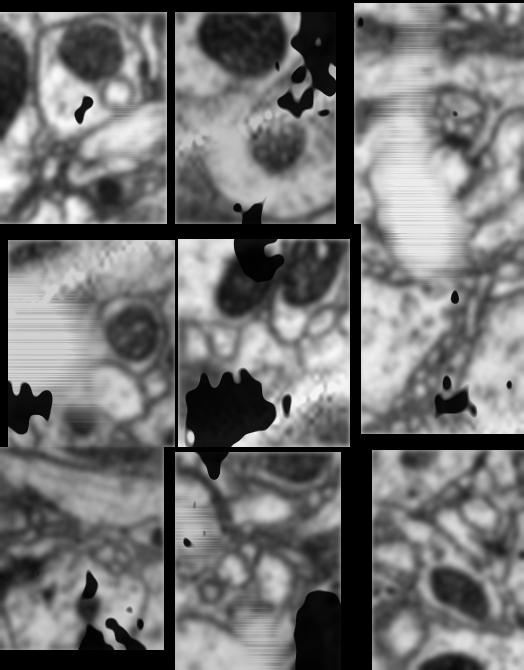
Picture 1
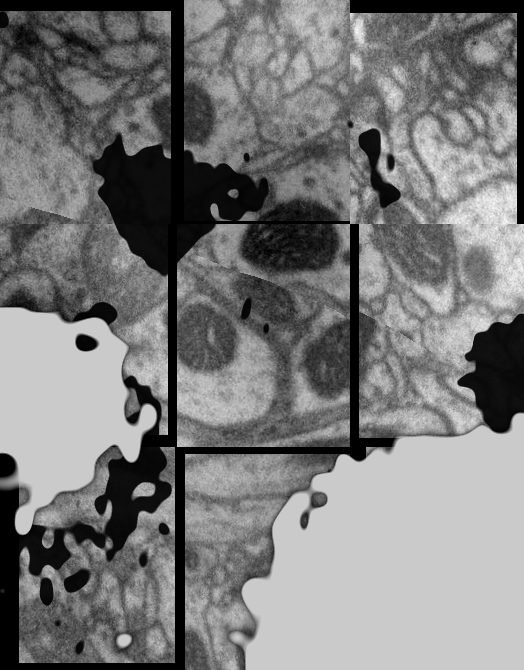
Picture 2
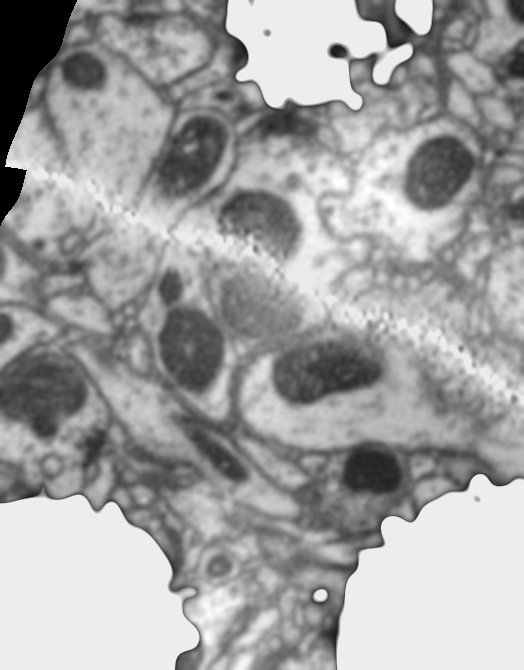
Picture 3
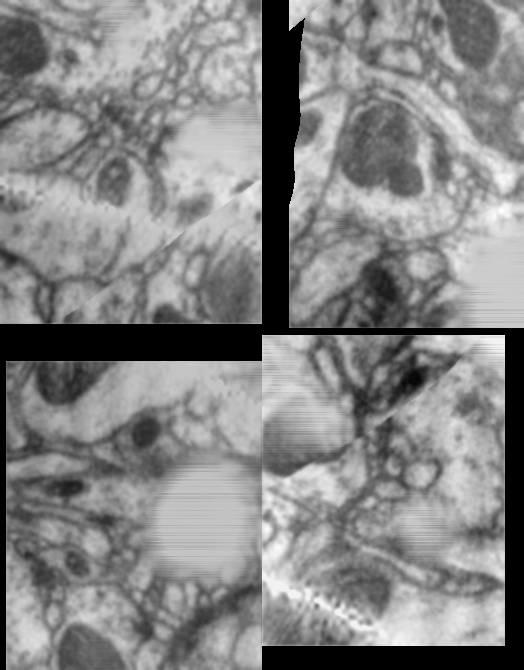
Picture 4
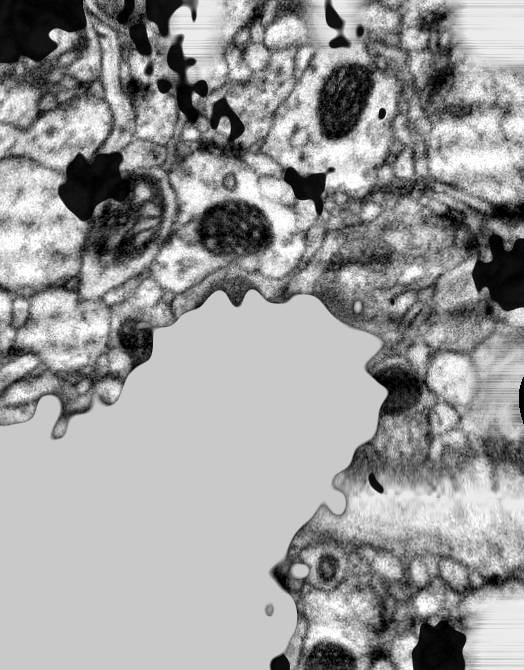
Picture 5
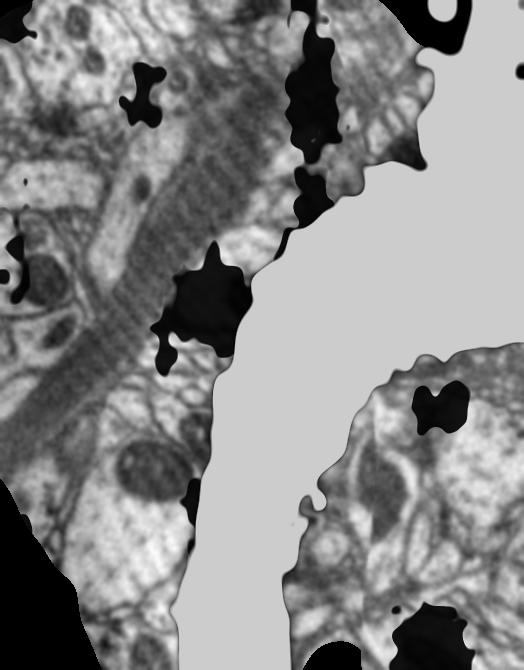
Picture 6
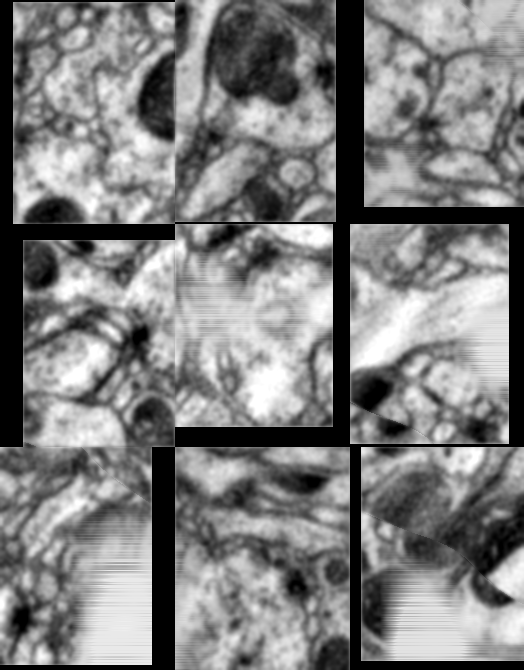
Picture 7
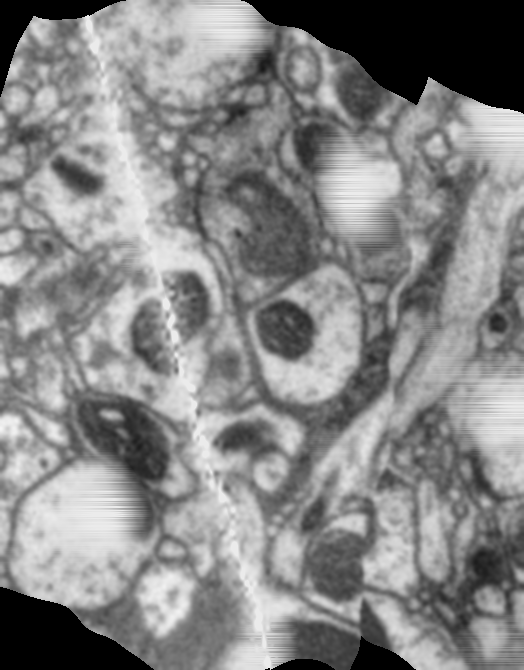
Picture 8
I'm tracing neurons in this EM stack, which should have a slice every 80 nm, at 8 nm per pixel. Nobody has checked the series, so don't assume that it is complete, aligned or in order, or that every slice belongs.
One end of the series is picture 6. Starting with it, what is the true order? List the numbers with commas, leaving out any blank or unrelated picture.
6, 1, 8, 2, 5, 3, 7, 4

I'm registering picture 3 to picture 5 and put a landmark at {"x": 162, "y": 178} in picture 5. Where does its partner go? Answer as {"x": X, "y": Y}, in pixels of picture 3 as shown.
{"x": 232, "y": 136}

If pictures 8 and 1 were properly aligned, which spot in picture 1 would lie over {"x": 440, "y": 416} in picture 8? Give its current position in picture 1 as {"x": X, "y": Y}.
{"x": 47, "y": 516}

